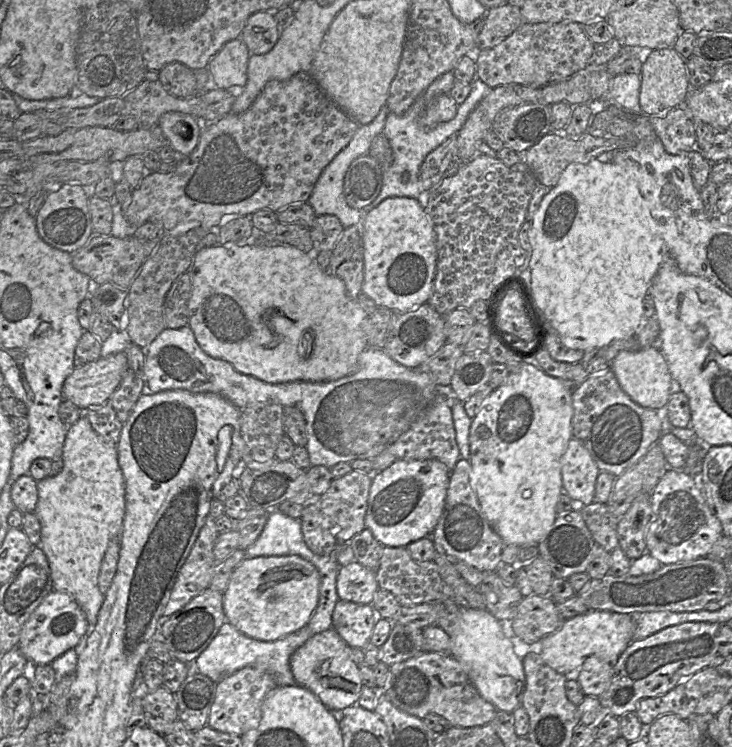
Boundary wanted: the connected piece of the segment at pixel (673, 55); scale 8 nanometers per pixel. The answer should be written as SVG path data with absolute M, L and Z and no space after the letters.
M674 48L645 51L640 77L640 110L649 117L665 116L671 109L682 105L690 93L686 60Z

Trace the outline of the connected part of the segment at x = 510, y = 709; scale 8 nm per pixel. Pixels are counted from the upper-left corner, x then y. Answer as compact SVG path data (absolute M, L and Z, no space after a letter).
M461 607L456 614L456 621L449 626L448 635L451 638L452 656L459 660L470 680L485 700L492 703L497 710L511 714L513 714L518 707L523 707L522 701L526 686L523 661L515 654L513 643L505 636L499 620L487 609Z

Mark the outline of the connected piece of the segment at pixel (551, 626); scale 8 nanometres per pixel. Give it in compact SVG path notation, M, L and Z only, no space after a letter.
M530 595L523 597L517 606L512 628L518 638L533 644L553 634L562 621L556 603L549 595Z

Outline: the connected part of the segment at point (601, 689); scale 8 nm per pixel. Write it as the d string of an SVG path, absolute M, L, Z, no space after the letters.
M589 656L574 677L586 696L600 696L608 689L613 673L613 665L597 656Z

